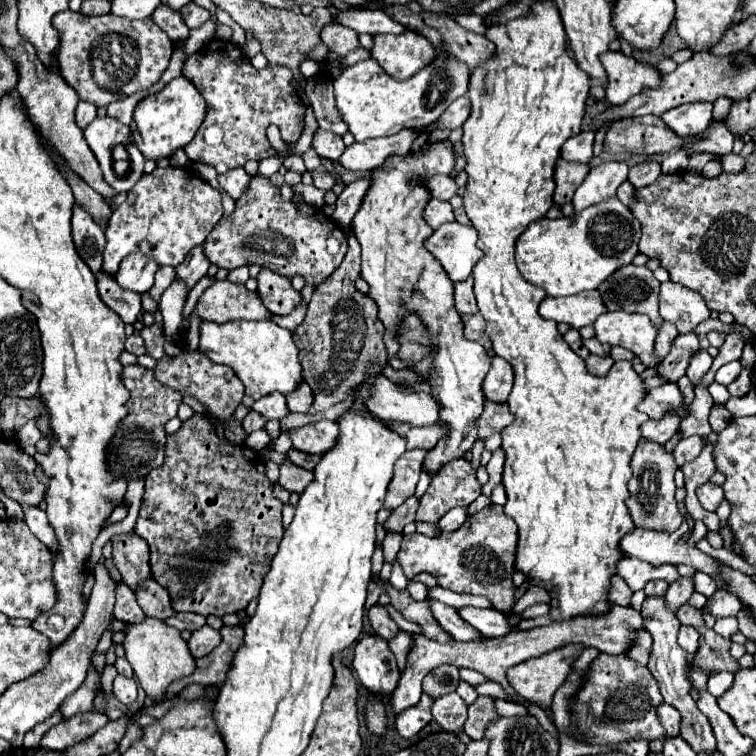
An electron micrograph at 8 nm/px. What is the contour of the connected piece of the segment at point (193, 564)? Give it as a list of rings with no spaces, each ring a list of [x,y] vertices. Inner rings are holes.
[[[205,415],[191,417],[189,421],[185,421],[181,425],[181,429],[175,435],[167,435],[163,465],[151,469],[151,473],[147,473],[147,477],[145,477],[145,495],[143,495],[143,505],[139,511],[137,525],[135,525],[135,533],[149,543],[153,579],[169,591],[175,611],[191,611],[191,613],[199,613],[205,617],[207,615],[223,617],[225,613],[237,613],[237,611],[245,609],[253,599],[259,597],[263,577],[267,575],[269,563],[271,563],[271,559],[279,547],[281,537],[283,537],[283,521],[281,521],[281,505],[283,503],[273,497],[273,483],[265,475],[265,461],[261,461],[261,459],[263,457],[257,451],[253,451],[245,445],[231,445],[231,443],[219,439],[215,435],[215,431],[211,429],[211,425],[207,423]]]

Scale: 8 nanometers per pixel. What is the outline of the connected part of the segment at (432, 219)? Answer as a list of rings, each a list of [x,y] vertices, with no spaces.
[[[431,199],[423,211],[423,219],[429,223],[431,229],[437,229],[443,223],[451,223],[455,221],[453,215],[453,207],[447,201],[439,201],[439,199]]]

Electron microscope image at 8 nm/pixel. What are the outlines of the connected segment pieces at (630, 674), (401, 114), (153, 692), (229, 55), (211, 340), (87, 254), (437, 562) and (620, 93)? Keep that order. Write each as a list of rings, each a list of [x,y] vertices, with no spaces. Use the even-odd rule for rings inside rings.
[[[599,653],[599,657],[591,661],[585,683],[573,701],[573,715],[577,719],[575,733],[589,745],[623,745],[631,739],[663,739],[665,731],[657,719],[659,703],[663,703],[663,697],[647,667],[637,665],[627,655]]]
[[[435,57],[435,61],[417,75],[407,81],[395,81],[379,67],[379,63],[375,63],[375,59],[367,59],[347,67],[333,85],[337,109],[347,123],[349,133],[355,141],[367,141],[373,137],[395,135],[401,129],[423,129],[431,125],[459,95],[467,93],[469,69],[457,59]]]
[[[147,619],[139,625],[127,625],[125,633],[127,633],[123,641],[125,659],[131,663],[137,681],[141,683],[143,691],[149,695],[153,703],[159,703],[165,697],[167,687],[171,683],[195,671],[195,657],[189,653],[187,641],[181,637],[179,629],[169,627],[159,619]]]
[[[211,39],[195,55],[191,55],[185,61],[183,75],[197,85],[197,89],[201,91],[201,95],[205,97],[205,103],[207,103],[207,115],[205,115],[203,125],[199,127],[193,141],[183,147],[191,161],[209,163],[217,169],[217,173],[227,173],[235,167],[245,165],[249,159],[261,161],[265,157],[271,157],[271,155],[275,155],[275,149],[269,145],[267,135],[265,135],[265,131],[271,123],[275,123],[281,129],[283,141],[295,143],[299,139],[305,107],[299,103],[299,99],[291,87],[291,71],[287,67],[267,65],[265,69],[257,71],[251,65],[249,57],[235,43],[223,41],[223,39]]]
[[[227,321],[227,323],[221,323],[221,325],[217,325],[217,323],[201,323],[199,349],[211,361],[229,365],[237,373],[237,377],[243,381],[245,393],[251,395],[253,399],[261,399],[261,397],[271,395],[275,391],[281,393],[281,395],[289,395],[303,381],[303,367],[301,367],[299,357],[297,357],[299,351],[295,347],[295,341],[291,341],[291,331],[279,327],[273,321]]]
[[[73,205],[73,241],[79,257],[89,265],[93,273],[101,269],[103,249],[105,249],[105,231],[99,223],[91,219],[91,215],[81,207]]]
[[[489,505],[483,511],[471,515],[457,531],[441,533],[439,537],[427,537],[421,533],[403,535],[397,559],[407,575],[431,573],[437,583],[455,593],[471,593],[487,597],[497,611],[513,613],[517,587],[513,583],[515,573],[515,523],[503,513],[501,505]]]
[[[605,53],[601,55],[601,63],[607,71],[607,101],[611,105],[623,105],[633,95],[645,89],[655,89],[661,83],[659,69],[641,63],[623,53]]]

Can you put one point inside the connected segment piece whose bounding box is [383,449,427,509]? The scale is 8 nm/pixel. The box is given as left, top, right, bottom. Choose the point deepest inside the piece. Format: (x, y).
(407, 469)

